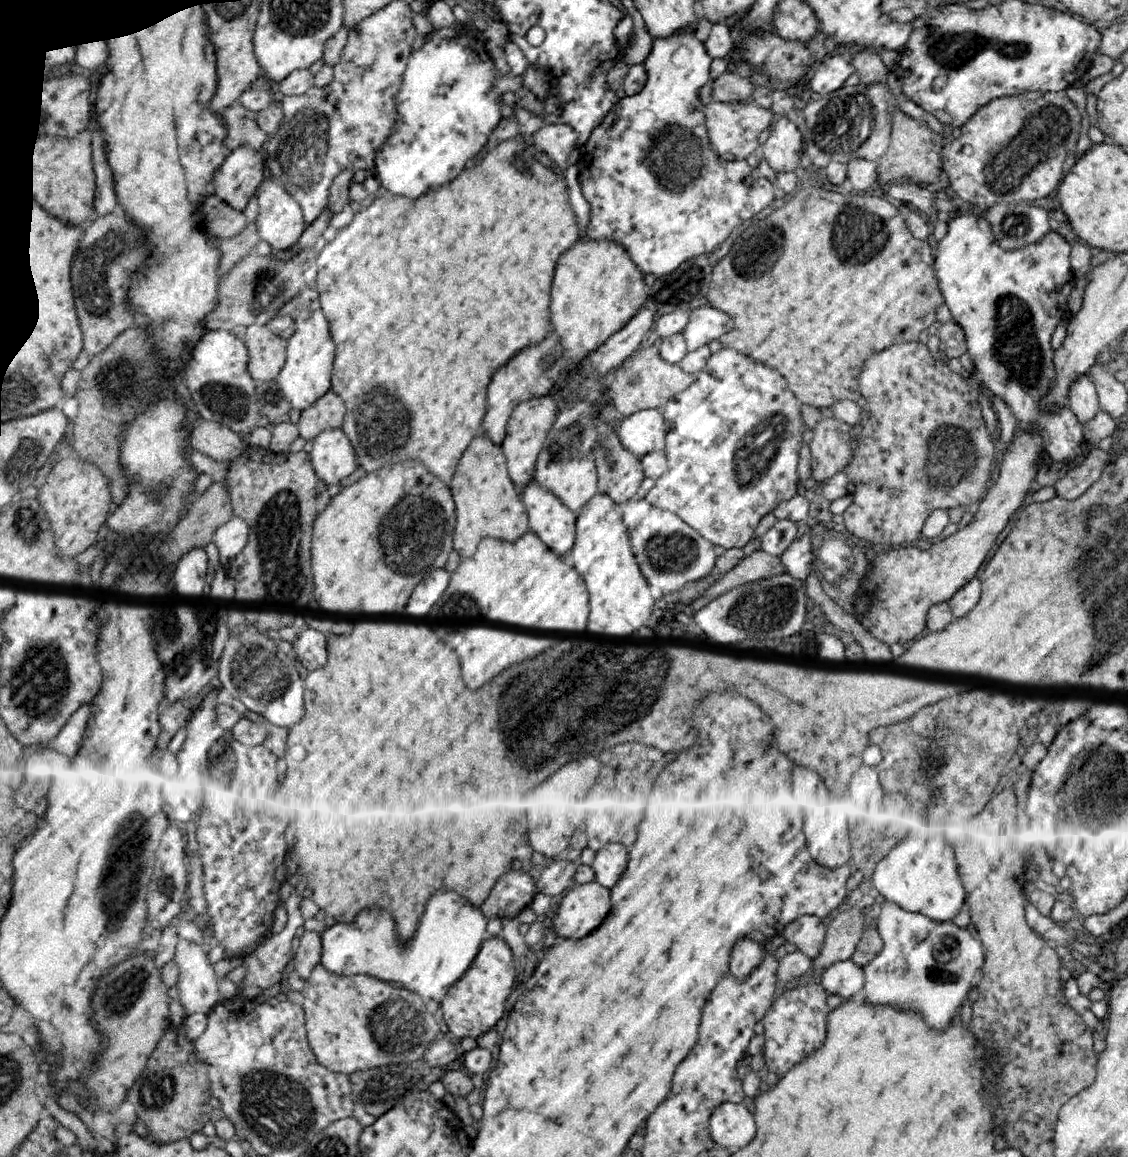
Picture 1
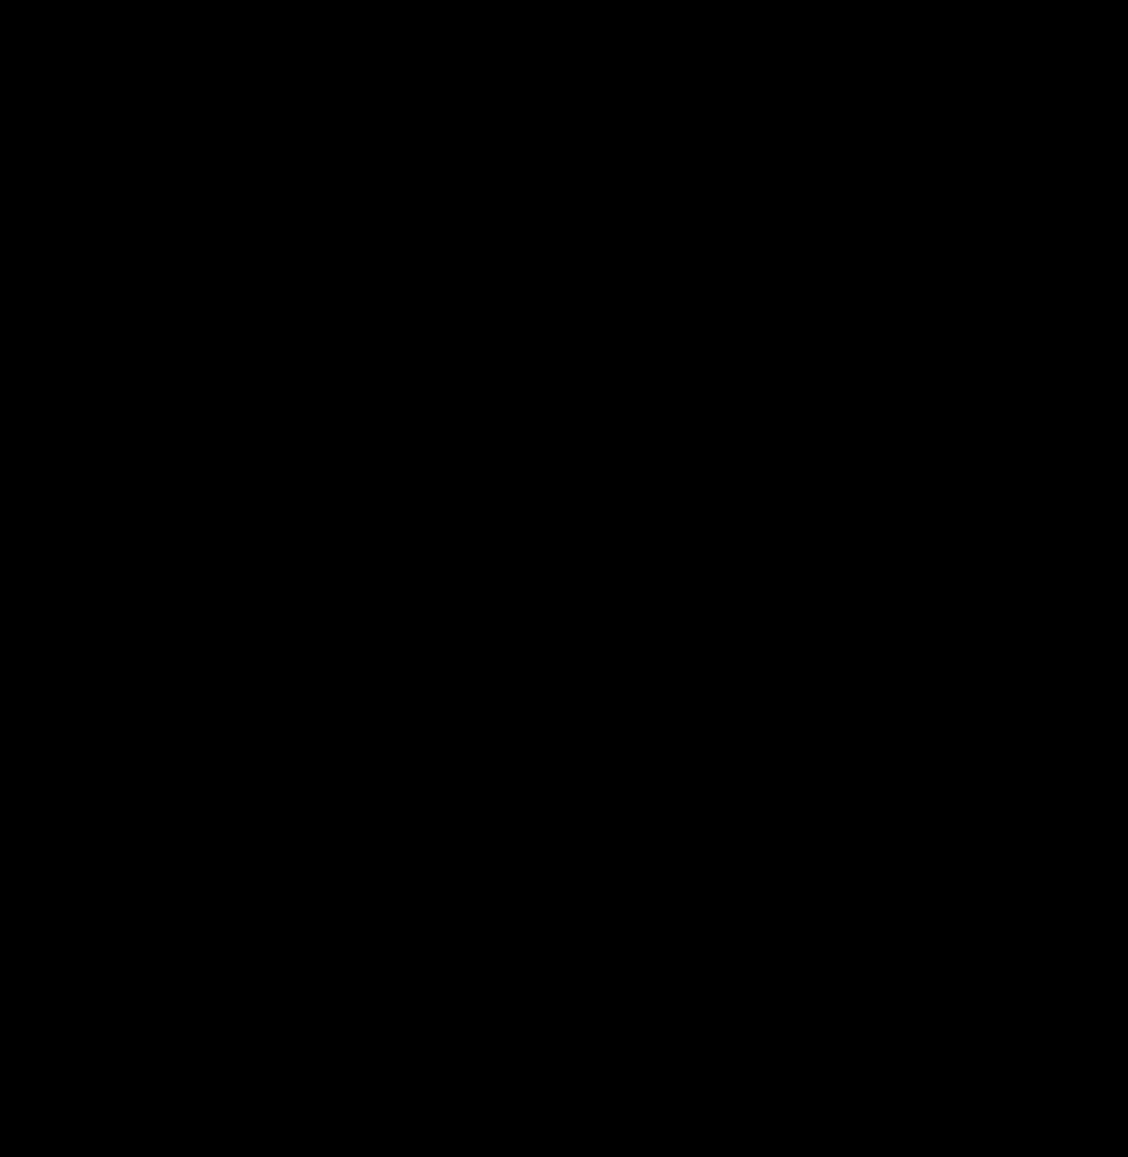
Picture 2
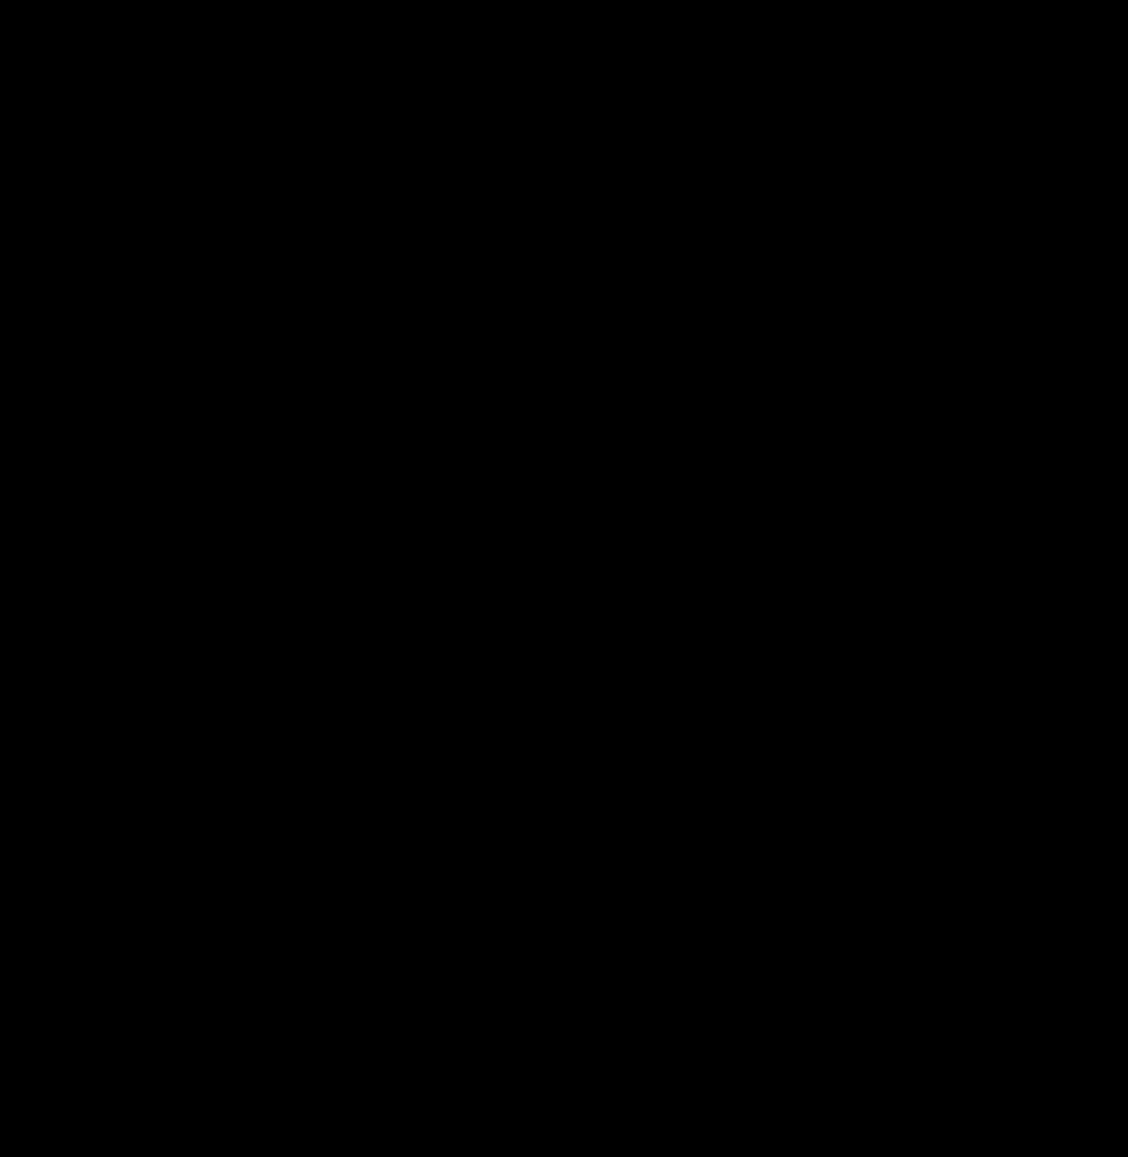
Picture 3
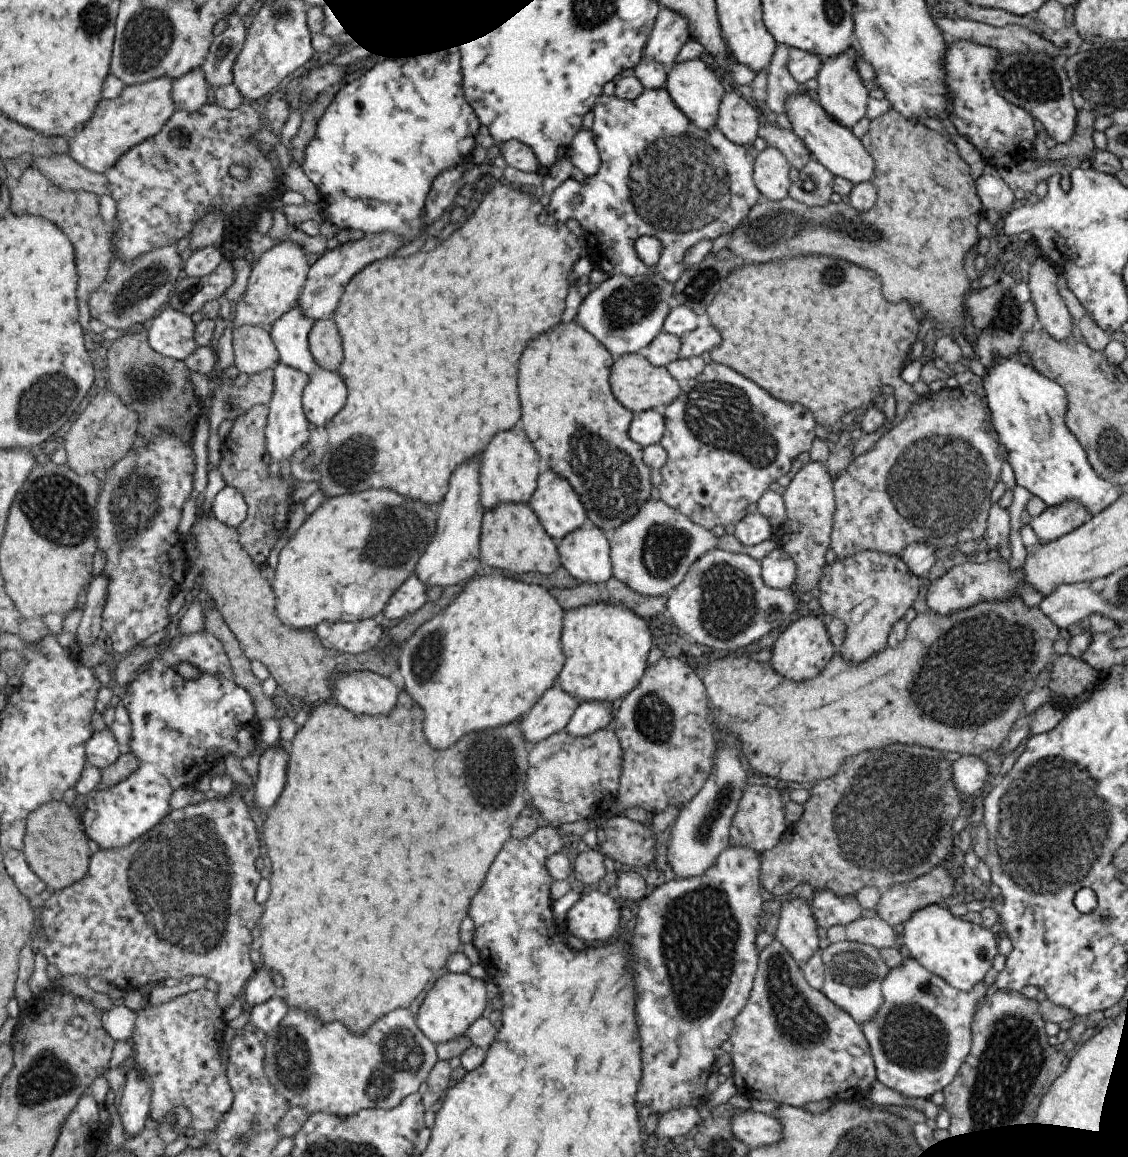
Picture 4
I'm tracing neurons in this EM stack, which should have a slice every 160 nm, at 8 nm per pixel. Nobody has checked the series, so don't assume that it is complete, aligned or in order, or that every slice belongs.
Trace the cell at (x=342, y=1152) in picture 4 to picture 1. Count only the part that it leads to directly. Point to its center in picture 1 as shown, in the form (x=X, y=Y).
(x=412, y=1156)

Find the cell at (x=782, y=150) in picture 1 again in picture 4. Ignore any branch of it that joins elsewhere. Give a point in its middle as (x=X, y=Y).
(x=771, y=174)

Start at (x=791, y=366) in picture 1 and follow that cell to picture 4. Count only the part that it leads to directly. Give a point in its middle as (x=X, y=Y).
(x=811, y=330)

